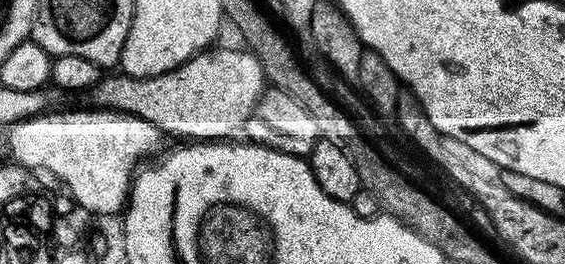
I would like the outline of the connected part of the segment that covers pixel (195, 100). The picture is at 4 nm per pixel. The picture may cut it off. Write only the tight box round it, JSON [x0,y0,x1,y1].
[87,47,267,142]

